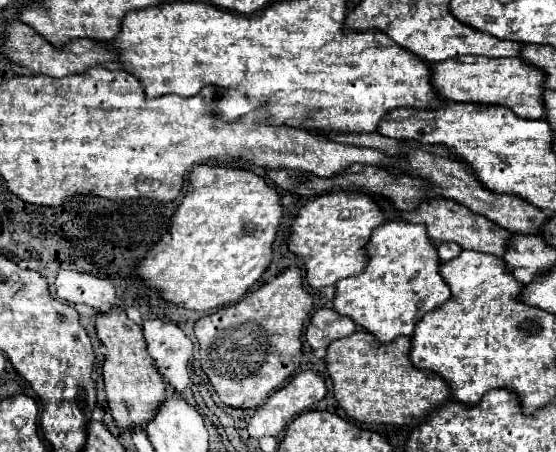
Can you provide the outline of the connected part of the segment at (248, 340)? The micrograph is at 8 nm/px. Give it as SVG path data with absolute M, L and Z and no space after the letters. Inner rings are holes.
M288 267L274 281L250 291L238 303L220 307L216 313L206 315L194 323L194 335L200 345L200 367L224 405L234 409L256 409L272 391L280 389L286 383L286 379L298 369L302 359L300 335L310 309L312 297L302 287L300 269Z

